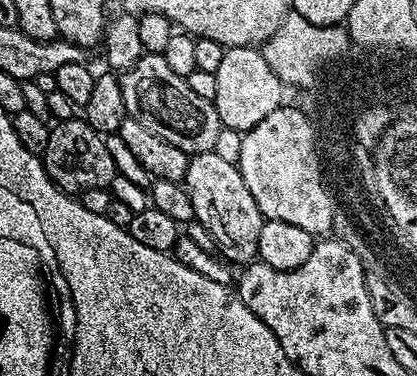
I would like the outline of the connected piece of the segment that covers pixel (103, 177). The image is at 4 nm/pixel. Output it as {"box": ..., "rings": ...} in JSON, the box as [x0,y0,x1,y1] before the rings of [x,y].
{"box":[41,117,117,193],"rings":[[[83,117],[56,122],[51,127],[49,145],[45,145],[41,158],[47,176],[59,186],[59,190],[68,193],[82,193],[85,189],[98,187],[110,188],[117,174],[106,138],[92,129]]]}

